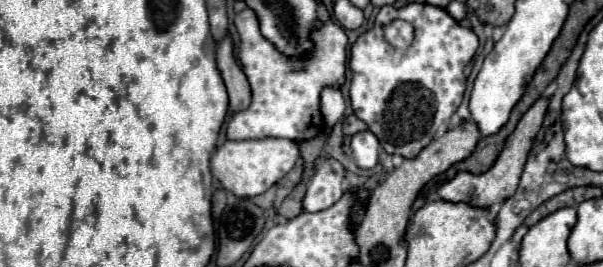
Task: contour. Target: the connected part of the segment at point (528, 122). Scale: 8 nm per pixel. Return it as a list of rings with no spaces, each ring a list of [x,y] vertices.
[[[541,97],[523,117],[521,121],[517,123],[515,131],[507,137],[507,143],[503,147],[503,151],[499,153],[495,165],[485,171],[483,175],[471,175],[471,173],[459,173],[455,179],[443,183],[439,189],[437,189],[437,197],[441,201],[449,201],[449,203],[467,203],[471,207],[481,207],[481,209],[489,209],[491,205],[495,203],[503,203],[505,199],[513,197],[515,189],[517,189],[517,183],[519,183],[519,177],[523,173],[523,165],[527,161],[527,155],[531,151],[531,145],[533,145],[533,139],[537,137],[541,125],[543,125],[543,117],[545,117],[545,111],[547,111],[547,99]]]

